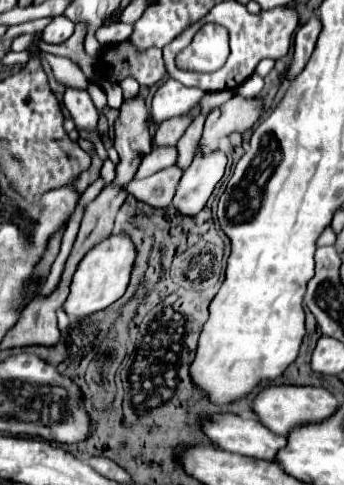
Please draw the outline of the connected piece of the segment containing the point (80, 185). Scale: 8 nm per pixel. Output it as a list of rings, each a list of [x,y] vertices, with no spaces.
[[[94,157],[94,163],[92,163],[86,171],[82,171],[82,175],[78,175],[78,179],[74,179],[72,187],[78,189],[78,193],[84,193],[86,187],[92,185],[92,183],[100,177],[100,165],[102,165],[102,161],[98,161],[98,159]]]

